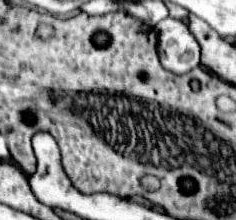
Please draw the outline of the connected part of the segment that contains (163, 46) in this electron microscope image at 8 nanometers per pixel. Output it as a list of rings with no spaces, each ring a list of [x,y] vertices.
[[[166,17],[156,25],[158,55],[164,69],[172,73],[188,73],[200,67],[200,45],[190,35],[186,23]]]

